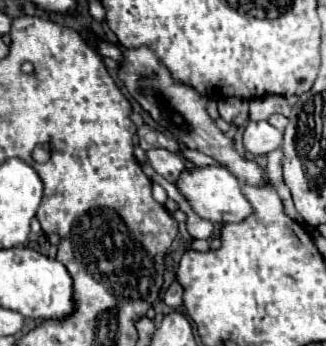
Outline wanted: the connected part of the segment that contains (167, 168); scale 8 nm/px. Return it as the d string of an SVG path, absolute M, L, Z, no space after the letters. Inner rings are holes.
M149 150L147 158L149 164L155 168L155 172L159 172L171 184L177 184L177 178L181 176L185 166L179 158L175 158L175 154L171 154L169 150Z

